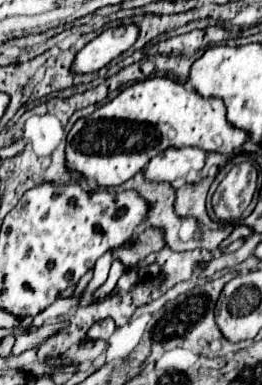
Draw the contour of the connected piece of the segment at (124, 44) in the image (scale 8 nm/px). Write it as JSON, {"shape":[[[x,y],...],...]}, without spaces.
{"shape":[[[121,25],[115,29],[105,29],[99,37],[87,43],[75,57],[73,71],[75,73],[91,73],[109,65],[109,61],[117,59],[125,53],[139,37],[137,25]]]}

